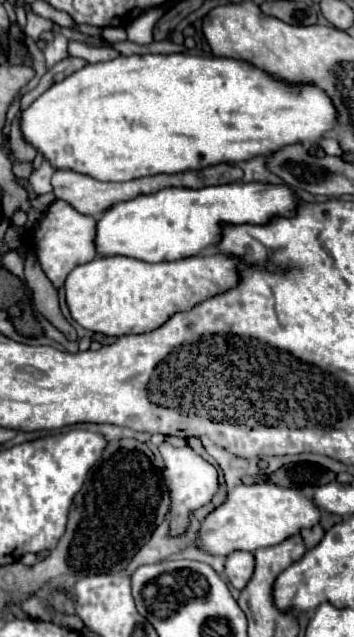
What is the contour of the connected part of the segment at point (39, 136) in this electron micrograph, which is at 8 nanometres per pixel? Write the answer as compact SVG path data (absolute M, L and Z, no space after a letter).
M170 53L170 55L130 55L130 57L116 57L106 63L88 63L84 69L68 75L64 81L54 83L50 89L46 89L34 103L28 105L28 109L22 111L20 117L20 131L28 145L32 145L54 169L66 169L76 171L82 175L90 175L98 181L130 181L138 177L158 175L158 173L180 173L186 169L202 169L208 165L218 163L236 163L246 161L256 155L264 157L274 153L276 149L292 143L306 143L320 139L326 131L330 131L336 123L336 109L330 101L330 97L314 87L314 85L286 85L282 81L276 81L268 73L252 67L250 63L236 61L236 59L224 59L224 57L196 57L196 55L184 55L184 53Z

